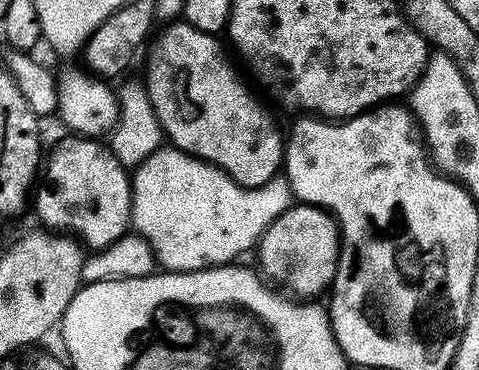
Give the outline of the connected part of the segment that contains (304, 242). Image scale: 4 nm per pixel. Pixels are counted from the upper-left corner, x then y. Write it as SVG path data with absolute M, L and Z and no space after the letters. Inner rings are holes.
M294 203L266 228L259 239L257 268L267 282L281 287L287 294L298 299L318 299L322 292L323 296L333 286L341 250L342 235L334 216L319 205Z

